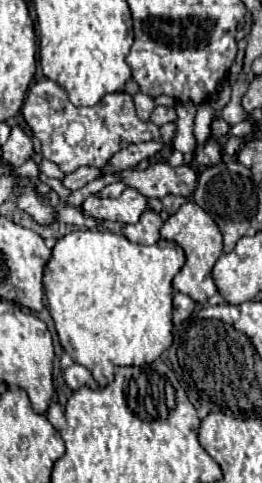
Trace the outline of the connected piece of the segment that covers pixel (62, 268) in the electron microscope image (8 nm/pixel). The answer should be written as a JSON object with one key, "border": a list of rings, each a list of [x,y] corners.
{"border":[[[77,230],[77,232],[71,232],[67,236],[63,236],[61,240],[57,240],[55,248],[53,248],[53,256],[51,260],[47,262],[47,268],[45,268],[45,296],[47,296],[47,304],[49,304],[49,312],[55,320],[55,328],[57,328],[57,334],[59,334],[59,342],[63,346],[63,350],[75,360],[79,362],[81,366],[87,366],[87,370],[91,370],[93,378],[97,380],[97,383],[105,387],[110,384],[113,379],[113,372],[115,366],[143,366],[143,364],[151,364],[155,362],[173,342],[173,318],[171,318],[171,310],[173,310],[173,304],[171,304],[171,298],[173,298],[173,278],[175,274],[183,268],[185,264],[185,252],[181,246],[177,246],[175,242],[171,240],[159,240],[151,246],[143,246],[143,244],[135,244],[135,242],[129,242],[125,236],[121,236],[120,233],[113,233],[109,230]]]}

